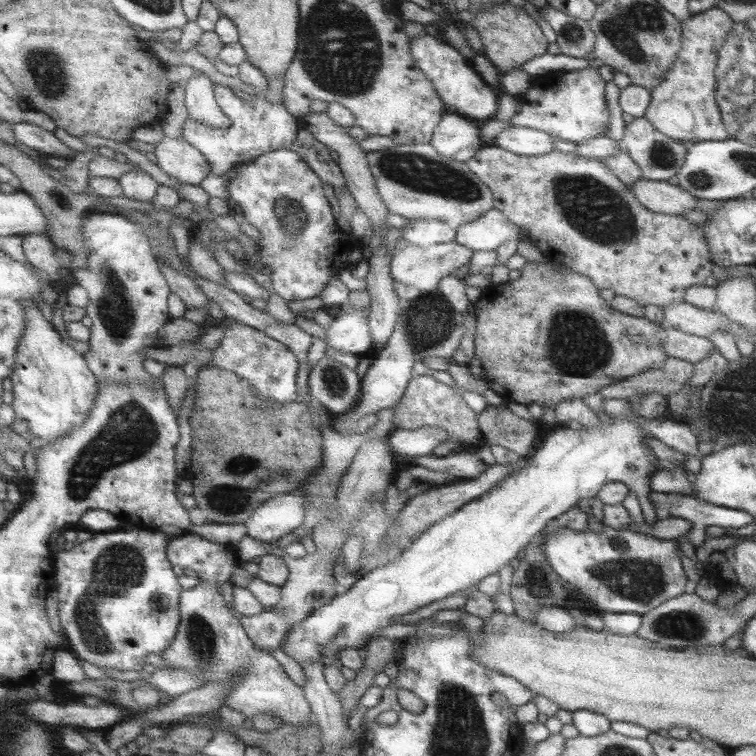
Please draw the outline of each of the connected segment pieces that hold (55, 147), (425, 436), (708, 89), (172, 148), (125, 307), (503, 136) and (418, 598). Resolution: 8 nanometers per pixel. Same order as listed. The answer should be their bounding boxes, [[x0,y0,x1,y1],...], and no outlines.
[[13,122,79,159],[389,426,451,456],[643,7,733,141],[154,136,211,185],[74,211,172,388],[493,124,555,156],[282,417,658,665]]

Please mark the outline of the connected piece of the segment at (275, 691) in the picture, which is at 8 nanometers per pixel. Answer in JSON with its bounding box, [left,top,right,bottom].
[161,532,314,725]

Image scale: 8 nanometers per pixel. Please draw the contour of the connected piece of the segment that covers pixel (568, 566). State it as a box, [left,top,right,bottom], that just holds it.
[542,525,687,614]

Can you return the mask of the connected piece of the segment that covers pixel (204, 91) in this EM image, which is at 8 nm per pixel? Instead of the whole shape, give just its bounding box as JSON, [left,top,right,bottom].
[185,73,229,128]

